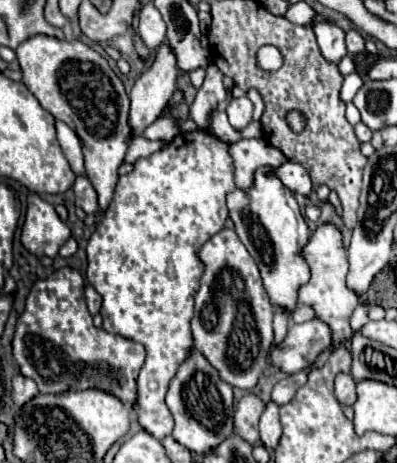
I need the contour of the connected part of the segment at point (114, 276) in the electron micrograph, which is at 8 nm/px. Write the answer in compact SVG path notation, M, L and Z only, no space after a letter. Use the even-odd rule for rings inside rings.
M208 130L180 132L152 156L136 160L134 170L118 180L110 202L112 206L96 226L86 248L86 276L102 296L100 316L104 318L104 330L140 342L146 348L146 360L136 380L136 402L132 404L132 410L138 416L138 424L156 440L172 434L174 418L164 404L164 396L176 368L188 360L188 352L194 348L190 320L194 316L194 296L200 288L200 276L204 274L204 264L200 264L198 252L216 232L224 228L228 218L226 194L232 190L236 190L236 184L228 144L216 140L216 136Z

